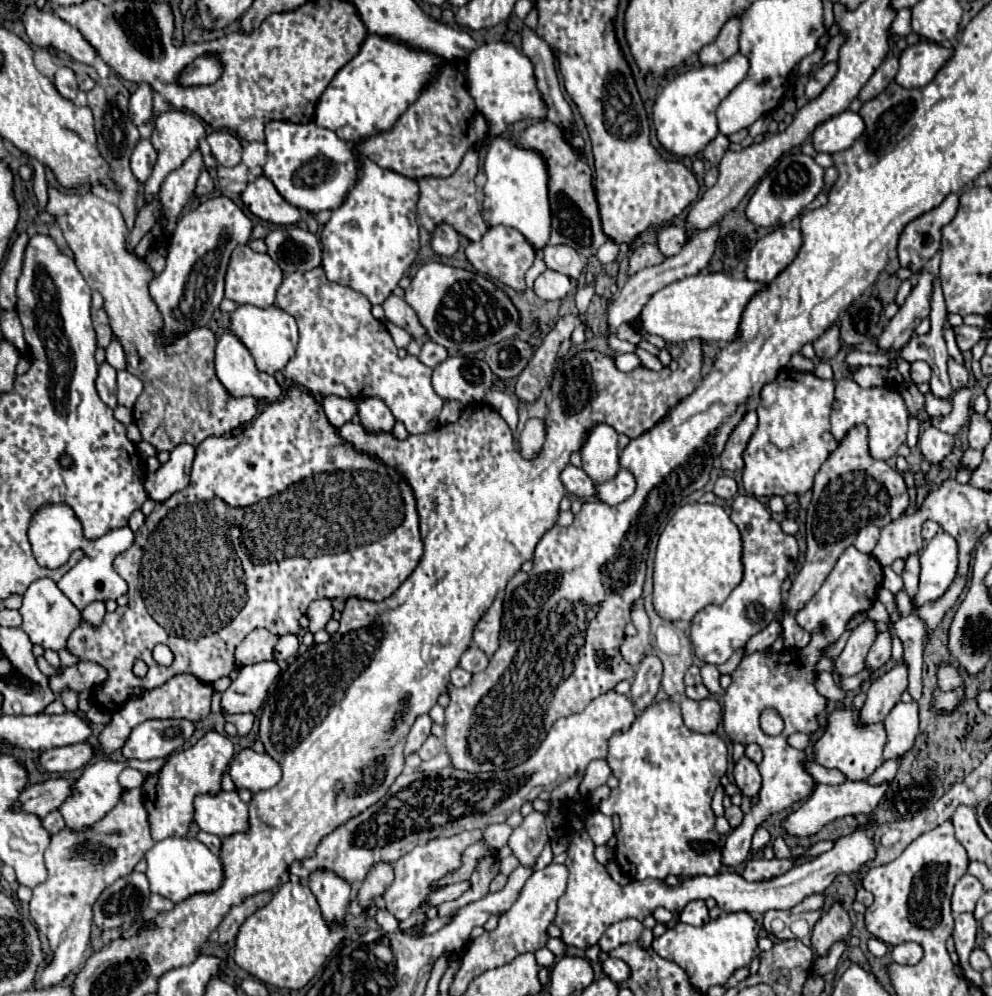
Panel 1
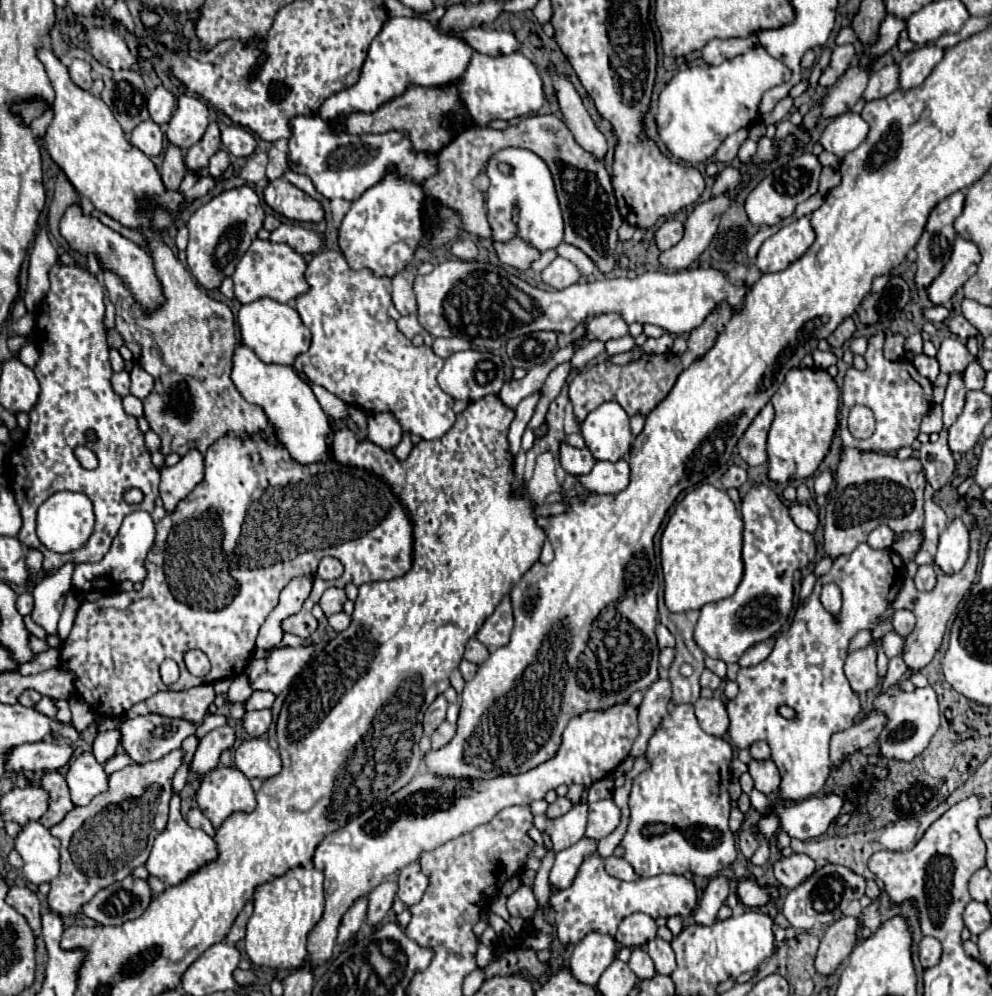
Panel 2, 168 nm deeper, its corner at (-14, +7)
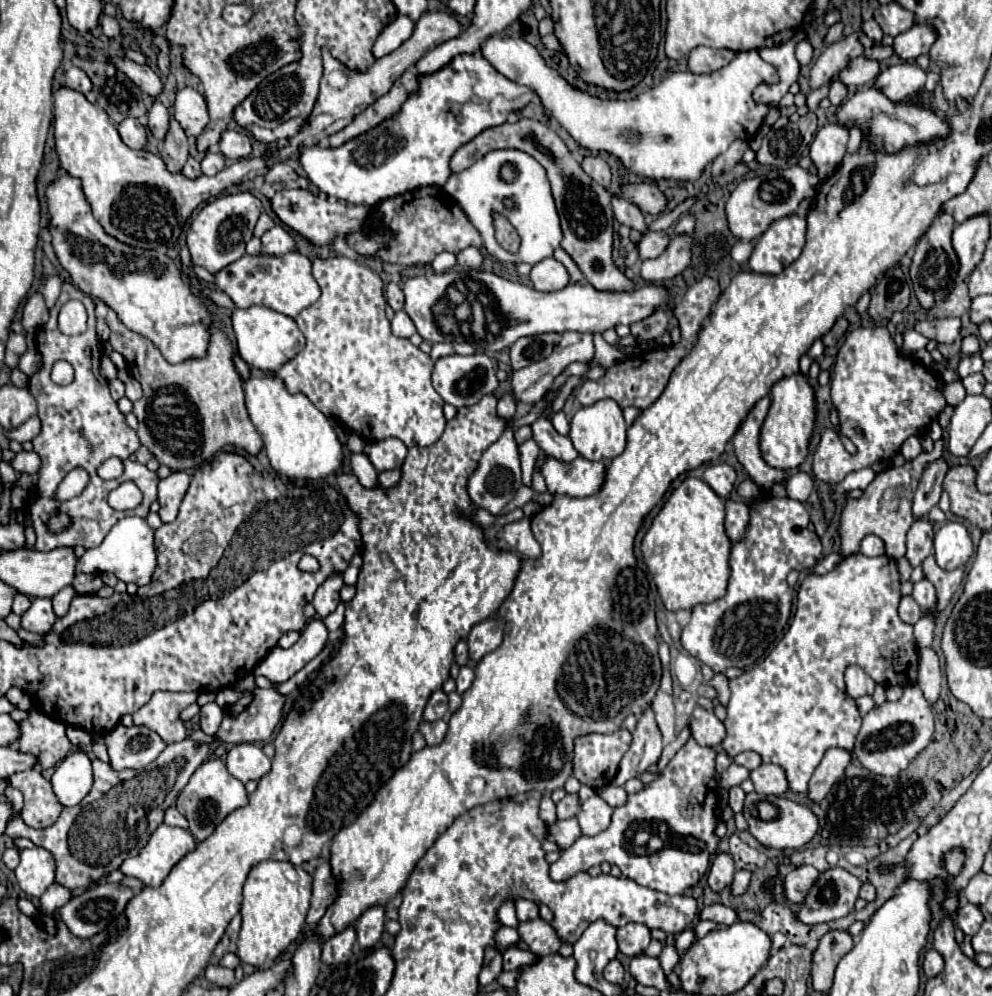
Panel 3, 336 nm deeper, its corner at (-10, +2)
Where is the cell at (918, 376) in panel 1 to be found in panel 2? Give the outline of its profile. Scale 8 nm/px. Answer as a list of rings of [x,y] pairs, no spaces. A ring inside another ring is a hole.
[[[948,337],[942,341],[936,359],[940,363],[940,371],[948,373],[948,375],[950,373],[962,373],[972,361],[976,361],[976,357],[970,355],[966,345],[954,337]]]

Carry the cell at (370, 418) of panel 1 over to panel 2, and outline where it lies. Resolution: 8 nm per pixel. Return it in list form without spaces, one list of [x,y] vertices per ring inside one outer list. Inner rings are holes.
[[[390,413],[370,415],[368,417],[366,437],[374,445],[378,445],[378,447],[382,447],[386,451],[392,451],[402,439],[402,427],[398,427],[398,421]]]

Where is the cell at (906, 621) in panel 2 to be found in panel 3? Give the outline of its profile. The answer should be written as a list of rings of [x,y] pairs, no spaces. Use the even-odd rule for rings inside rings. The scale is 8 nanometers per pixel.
[[[904,596],[904,598],[900,600],[898,614],[900,614],[902,622],[906,622],[906,624],[910,624],[910,626],[914,626],[914,624],[920,620],[922,610],[918,608],[918,604],[914,602],[914,598],[912,598],[912,596]]]

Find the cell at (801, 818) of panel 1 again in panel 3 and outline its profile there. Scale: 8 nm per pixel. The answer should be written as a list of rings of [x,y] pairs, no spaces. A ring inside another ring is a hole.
[[[756,792],[746,794],[744,800],[744,818],[748,820],[750,826],[750,834],[760,840],[764,846],[770,848],[778,848],[778,850],[796,850],[802,848],[804,844],[808,844],[814,834],[818,832],[820,824],[818,824],[818,816],[814,816],[814,812],[798,802],[792,802],[788,798],[774,798],[774,796],[758,796]],[[770,804],[776,808],[776,818],[770,820],[770,816],[764,816],[764,808],[770,810]]]

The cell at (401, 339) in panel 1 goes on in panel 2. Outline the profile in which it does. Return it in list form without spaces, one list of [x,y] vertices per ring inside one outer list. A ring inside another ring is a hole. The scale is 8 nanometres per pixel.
[[[404,315],[404,317],[400,317],[400,319],[398,319],[398,329],[400,329],[408,339],[412,339],[412,337],[418,335],[418,333],[422,333],[422,327],[420,327],[416,315]]]

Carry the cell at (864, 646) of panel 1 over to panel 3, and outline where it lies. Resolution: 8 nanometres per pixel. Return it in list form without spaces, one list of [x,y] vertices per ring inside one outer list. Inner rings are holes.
[[[848,666],[844,672],[844,680],[846,680],[846,690],[852,698],[874,692],[874,680],[858,666]]]

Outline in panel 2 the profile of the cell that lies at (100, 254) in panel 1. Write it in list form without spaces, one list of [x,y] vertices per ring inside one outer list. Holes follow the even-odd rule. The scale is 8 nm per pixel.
[[[148,239],[150,253],[154,255],[154,267],[156,275],[162,283],[166,303],[154,311],[144,313],[138,311],[138,305],[134,303],[130,291],[122,285],[118,275],[110,271],[102,271],[104,283],[110,293],[110,301],[116,307],[116,331],[122,335],[124,345],[132,351],[134,363],[138,363],[146,373],[154,377],[154,391],[142,401],[144,403],[144,417],[150,425],[150,429],[162,439],[160,451],[164,455],[178,453],[184,457],[188,451],[196,449],[200,453],[206,453],[206,449],[218,441],[220,437],[234,433],[234,435],[258,435],[268,427],[268,419],[264,411],[258,405],[246,403],[246,399],[238,393],[230,379],[232,371],[232,355],[236,349],[236,325],[234,315],[226,303],[210,299],[192,279],[192,275],[186,271],[186,267],[176,259],[176,255],[160,241],[160,239]]]

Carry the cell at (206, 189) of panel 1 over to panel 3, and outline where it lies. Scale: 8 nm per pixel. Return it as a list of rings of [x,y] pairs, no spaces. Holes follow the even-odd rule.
[[[208,150],[204,160],[202,160],[202,172],[206,176],[216,176],[218,172],[222,172],[226,168],[226,158],[222,152],[218,150]]]

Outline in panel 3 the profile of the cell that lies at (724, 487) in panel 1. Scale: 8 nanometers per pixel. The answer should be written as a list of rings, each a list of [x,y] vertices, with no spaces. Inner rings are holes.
[[[714,464],[704,472],[704,482],[720,496],[726,498],[736,482],[736,472],[728,464]]]

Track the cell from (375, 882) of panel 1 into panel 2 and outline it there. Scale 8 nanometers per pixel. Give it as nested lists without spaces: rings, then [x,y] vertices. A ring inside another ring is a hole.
[[[384,881],[368,895],[368,919],[366,919],[368,925],[376,927],[380,921],[384,921],[384,917],[392,909],[392,901],[394,901],[396,891],[398,891],[396,883]]]

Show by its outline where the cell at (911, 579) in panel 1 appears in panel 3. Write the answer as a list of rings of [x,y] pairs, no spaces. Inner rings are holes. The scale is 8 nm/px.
[[[922,578],[920,582],[914,584],[914,590],[912,590],[912,598],[918,602],[918,606],[922,610],[928,610],[936,604],[936,590],[932,586],[932,582],[928,582],[926,578]]]

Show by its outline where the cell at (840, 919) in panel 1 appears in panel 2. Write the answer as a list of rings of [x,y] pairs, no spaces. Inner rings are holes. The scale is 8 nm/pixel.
[[[840,917],[836,919],[826,935],[820,939],[818,955],[816,955],[816,971],[820,975],[832,975],[838,965],[852,953],[856,945],[858,919],[856,917]]]

